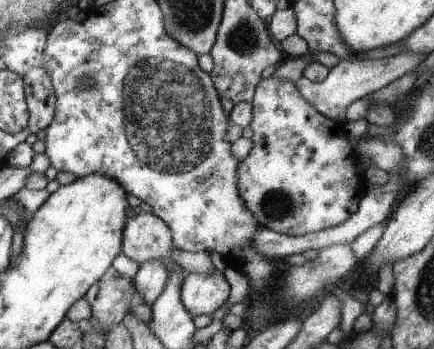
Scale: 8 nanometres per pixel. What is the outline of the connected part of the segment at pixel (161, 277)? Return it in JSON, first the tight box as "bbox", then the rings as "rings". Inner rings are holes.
{"bbox":[132,261,167,306],"rings":[[[143,261],[137,265],[135,275],[133,275],[132,285],[137,289],[137,293],[141,293],[143,303],[151,306],[151,303],[157,299],[157,295],[163,291],[165,287],[165,279],[167,278],[167,269],[163,267],[161,261]]]}

